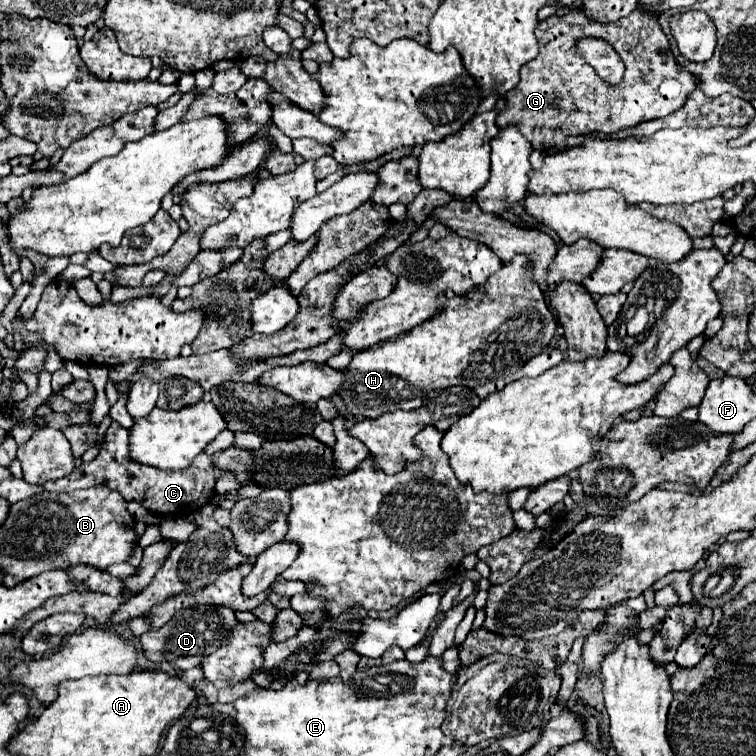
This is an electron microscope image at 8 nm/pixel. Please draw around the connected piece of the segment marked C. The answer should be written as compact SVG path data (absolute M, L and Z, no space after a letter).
M112 422L110 428L106 430L106 442L102 444L100 454L92 462L86 462L80 468L74 468L68 476L64 476L60 480L44 484L44 488L48 492L72 492L72 490L104 484L104 486L120 492L126 500L134 500L134 502L142 504L146 510L150 510L156 516L176 518L176 516L186 516L188 512L195 512L204 504L208 504L214 498L216 480L224 472L232 472L236 476L236 480L240 482L240 486L252 484L252 476L256 474L256 462L258 462L258 458L256 458L254 450L230 446L230 448L214 452L214 454L202 452L184 470L152 468L152 466L140 464L130 458L130 430Z

